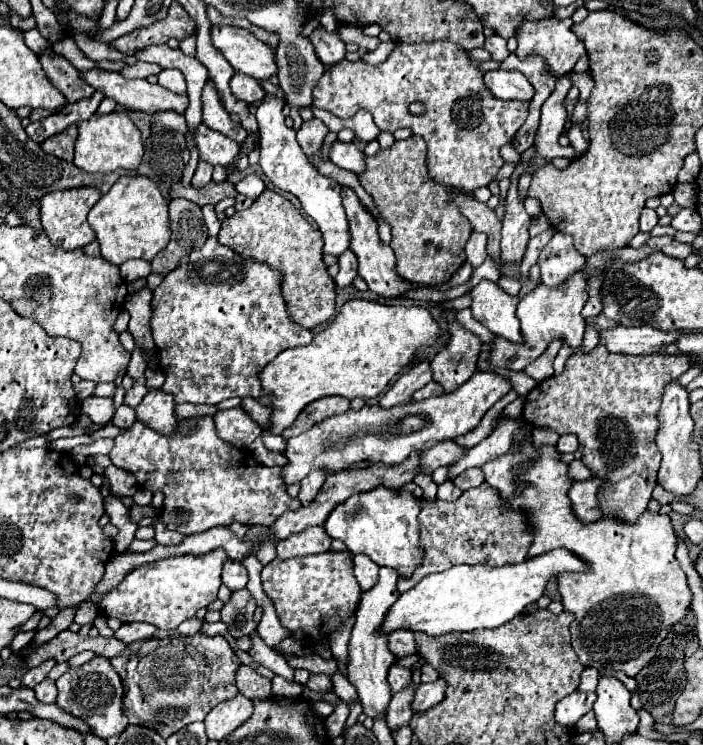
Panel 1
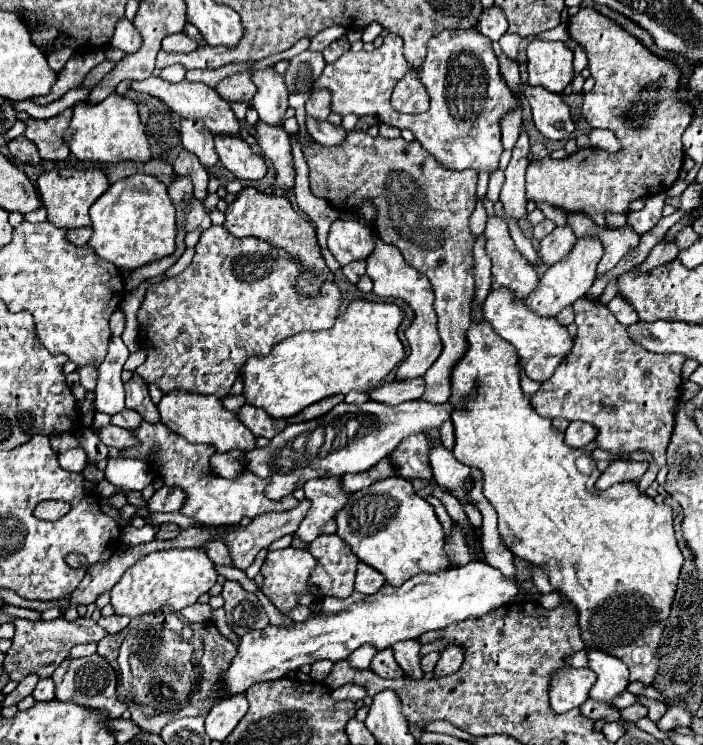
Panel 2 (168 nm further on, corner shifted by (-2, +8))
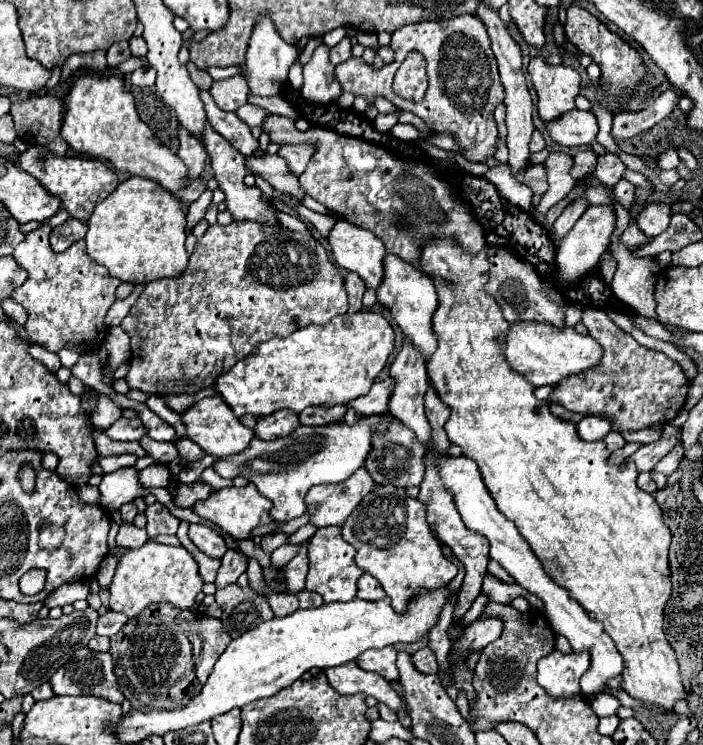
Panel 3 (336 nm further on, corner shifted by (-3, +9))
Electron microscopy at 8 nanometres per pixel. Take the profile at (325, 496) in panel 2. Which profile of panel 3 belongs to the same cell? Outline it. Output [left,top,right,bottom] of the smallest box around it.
[306,467,374,527]

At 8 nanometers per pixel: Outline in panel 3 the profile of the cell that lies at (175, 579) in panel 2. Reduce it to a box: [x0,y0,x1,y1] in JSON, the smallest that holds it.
[110,543,204,617]

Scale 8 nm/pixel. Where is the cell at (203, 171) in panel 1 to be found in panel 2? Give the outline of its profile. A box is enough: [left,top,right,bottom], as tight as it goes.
[181,118,219,168]

